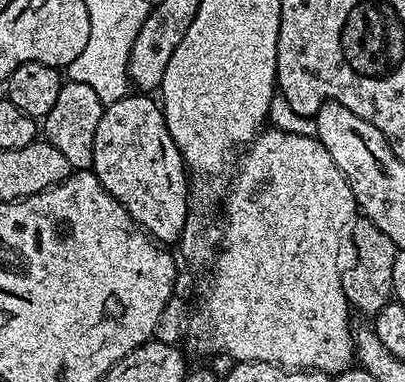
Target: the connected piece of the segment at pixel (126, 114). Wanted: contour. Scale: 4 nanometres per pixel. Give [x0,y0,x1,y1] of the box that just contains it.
[91,94,189,246]

